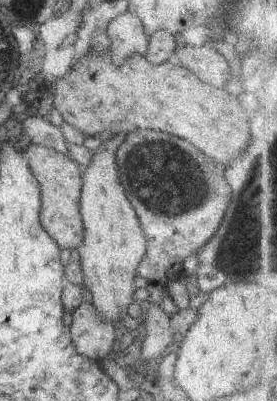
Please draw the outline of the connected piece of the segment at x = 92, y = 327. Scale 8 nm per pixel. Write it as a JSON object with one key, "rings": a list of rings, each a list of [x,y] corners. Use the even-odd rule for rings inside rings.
{"rings":[[[84,301],[72,312],[70,338],[76,351],[91,360],[103,360],[117,347],[117,329],[97,315],[93,303]]]}

